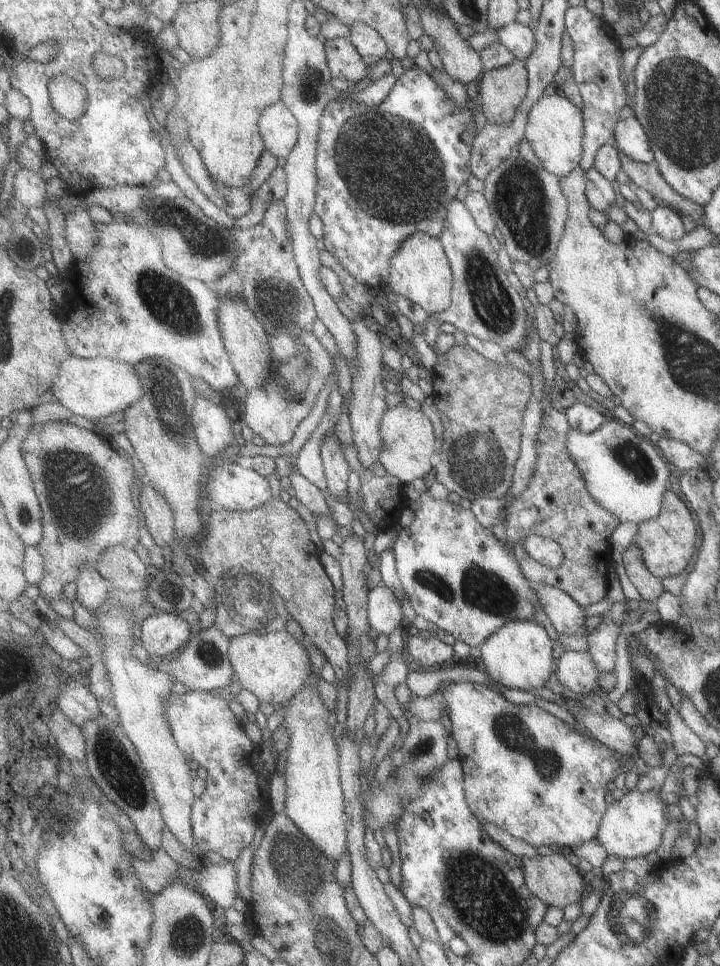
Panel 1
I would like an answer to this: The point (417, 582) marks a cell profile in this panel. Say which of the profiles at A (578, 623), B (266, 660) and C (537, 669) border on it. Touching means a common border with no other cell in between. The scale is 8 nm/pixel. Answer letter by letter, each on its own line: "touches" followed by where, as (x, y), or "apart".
A: touches (535, 593)
B: apart
C: touches (504, 624)

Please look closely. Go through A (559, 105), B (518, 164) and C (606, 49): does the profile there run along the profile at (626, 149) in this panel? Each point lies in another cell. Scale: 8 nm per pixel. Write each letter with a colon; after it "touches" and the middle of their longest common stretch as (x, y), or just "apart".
A: apart
B: apart
C: touches (612, 126)

